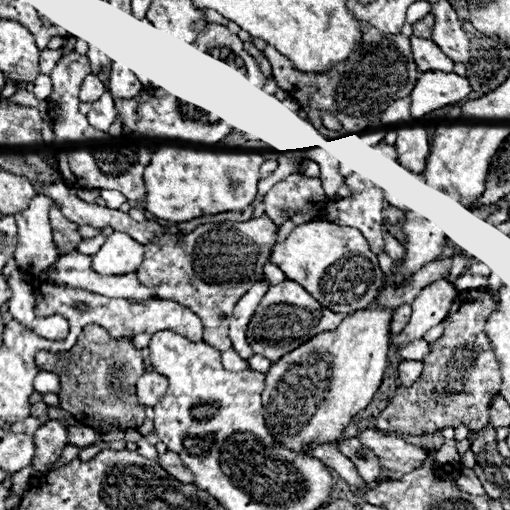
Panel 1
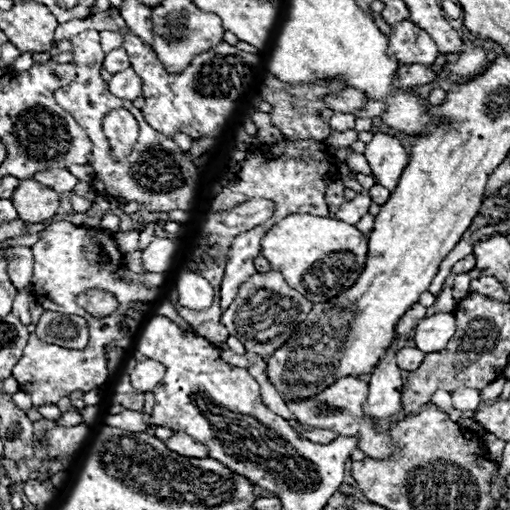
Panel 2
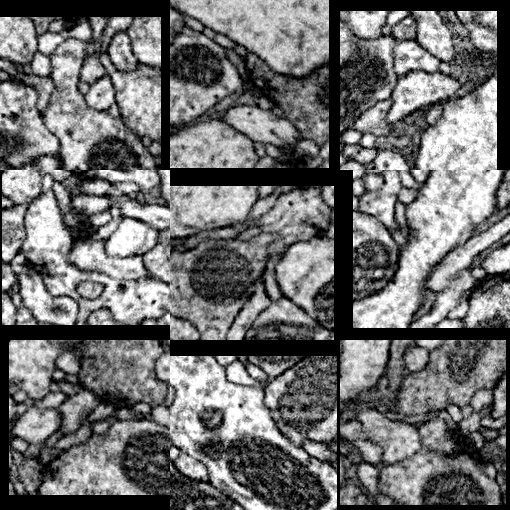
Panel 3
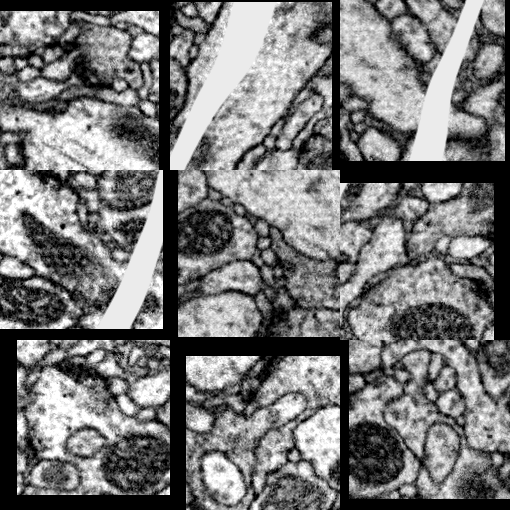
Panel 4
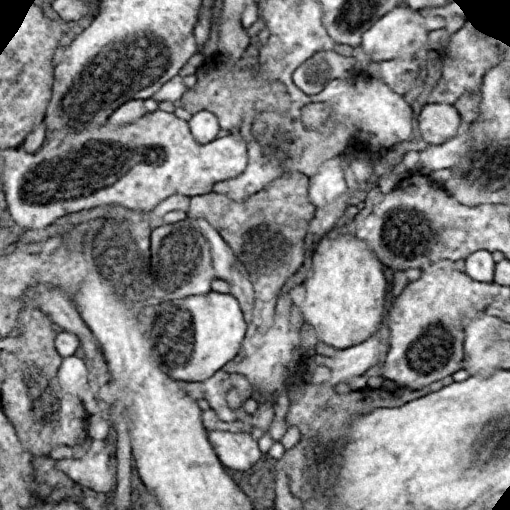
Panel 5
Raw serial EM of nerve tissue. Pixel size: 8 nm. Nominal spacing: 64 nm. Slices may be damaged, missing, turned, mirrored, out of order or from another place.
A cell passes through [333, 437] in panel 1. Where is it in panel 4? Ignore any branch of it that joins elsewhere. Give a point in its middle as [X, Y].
[268, 70]

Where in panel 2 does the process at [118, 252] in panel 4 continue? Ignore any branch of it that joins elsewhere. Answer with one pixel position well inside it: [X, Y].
[315, 437]

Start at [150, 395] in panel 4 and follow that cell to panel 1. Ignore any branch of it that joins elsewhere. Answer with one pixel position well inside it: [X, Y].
[121, 254]

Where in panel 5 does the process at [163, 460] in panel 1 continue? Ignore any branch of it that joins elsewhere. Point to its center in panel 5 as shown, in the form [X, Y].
[130, 112]

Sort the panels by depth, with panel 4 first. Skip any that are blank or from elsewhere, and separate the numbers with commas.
4, 2, 5, 3, 1

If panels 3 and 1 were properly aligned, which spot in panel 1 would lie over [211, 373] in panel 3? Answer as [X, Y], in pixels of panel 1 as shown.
[206, 361]

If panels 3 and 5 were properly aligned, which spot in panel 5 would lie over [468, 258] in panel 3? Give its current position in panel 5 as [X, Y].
[118, 428]

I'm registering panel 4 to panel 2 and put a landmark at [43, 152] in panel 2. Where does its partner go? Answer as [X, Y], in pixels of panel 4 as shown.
[374, 472]

